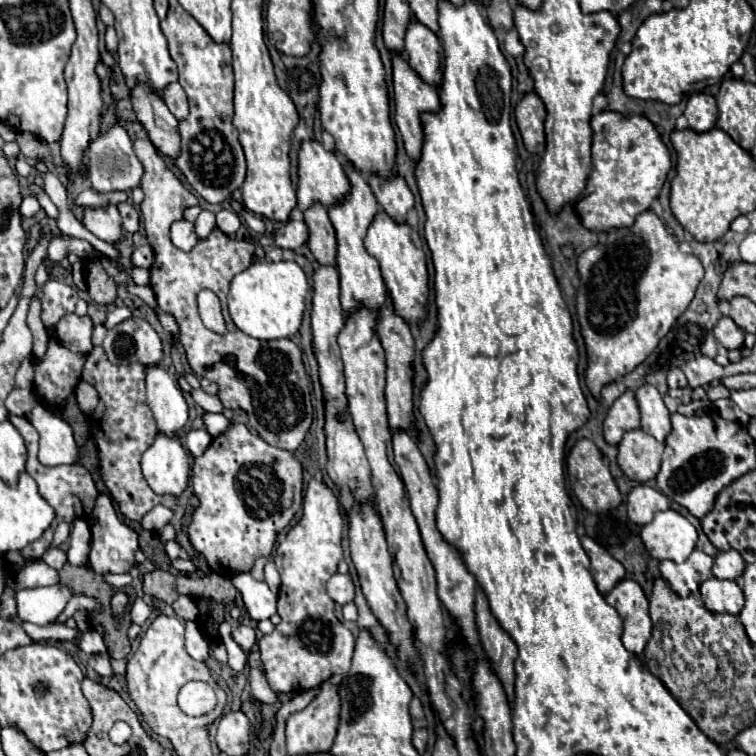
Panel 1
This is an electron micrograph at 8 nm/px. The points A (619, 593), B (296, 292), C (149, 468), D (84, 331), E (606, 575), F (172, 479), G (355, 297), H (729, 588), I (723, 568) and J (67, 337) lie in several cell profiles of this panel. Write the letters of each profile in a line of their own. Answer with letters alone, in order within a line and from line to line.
A
B
C F
D J
E
G
H
I

